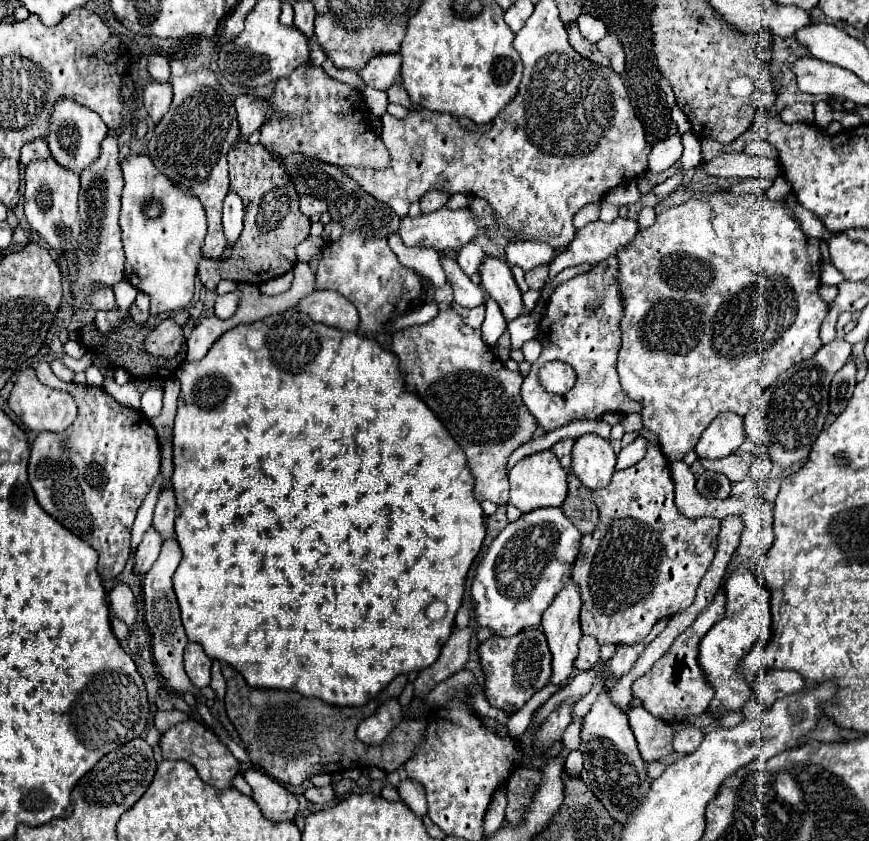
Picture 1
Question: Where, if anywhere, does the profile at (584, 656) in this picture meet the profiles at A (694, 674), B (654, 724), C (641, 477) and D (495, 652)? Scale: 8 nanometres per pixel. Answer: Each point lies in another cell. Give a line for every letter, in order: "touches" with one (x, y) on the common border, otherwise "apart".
A: apart
B: apart
C: touches (593, 637)
D: apart

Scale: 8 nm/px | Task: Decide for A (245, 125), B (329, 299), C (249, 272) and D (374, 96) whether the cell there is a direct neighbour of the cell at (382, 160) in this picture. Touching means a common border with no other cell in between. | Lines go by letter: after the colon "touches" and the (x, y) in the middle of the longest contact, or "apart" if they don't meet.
A: touches (266, 115)
B: apart
C: touches (268, 151)
D: touches (365, 104)

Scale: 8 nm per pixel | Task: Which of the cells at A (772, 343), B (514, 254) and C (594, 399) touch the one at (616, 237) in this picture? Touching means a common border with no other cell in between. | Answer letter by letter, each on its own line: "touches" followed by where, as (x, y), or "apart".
A: touches (628, 243)
B: touches (554, 255)
C: touches (604, 260)

